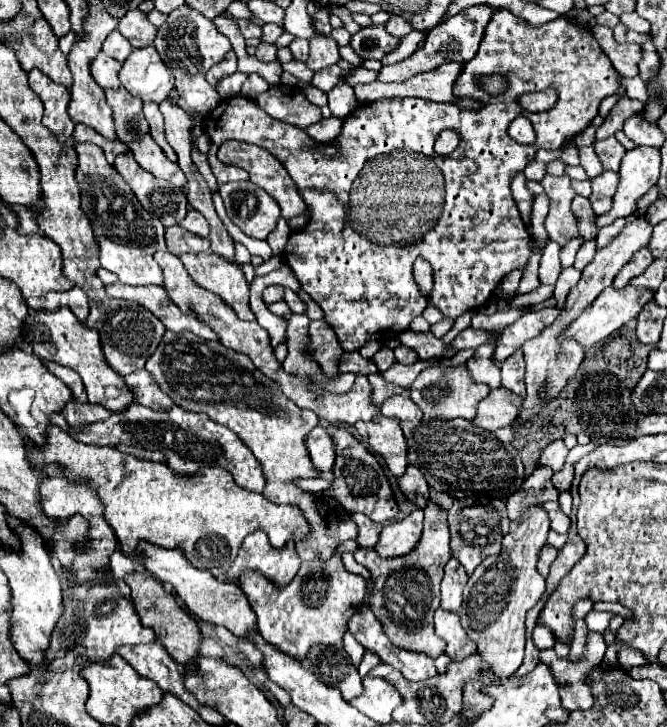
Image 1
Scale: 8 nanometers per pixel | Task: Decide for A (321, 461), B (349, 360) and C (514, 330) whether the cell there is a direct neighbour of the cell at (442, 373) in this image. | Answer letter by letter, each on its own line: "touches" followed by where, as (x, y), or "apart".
A: apart
B: apart
C: apart

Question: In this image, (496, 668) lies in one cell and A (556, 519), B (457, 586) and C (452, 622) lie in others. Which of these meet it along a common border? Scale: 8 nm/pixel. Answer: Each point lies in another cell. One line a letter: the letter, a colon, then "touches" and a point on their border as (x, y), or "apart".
A: touches (547, 514)
B: touches (462, 593)
C: touches (466, 632)

